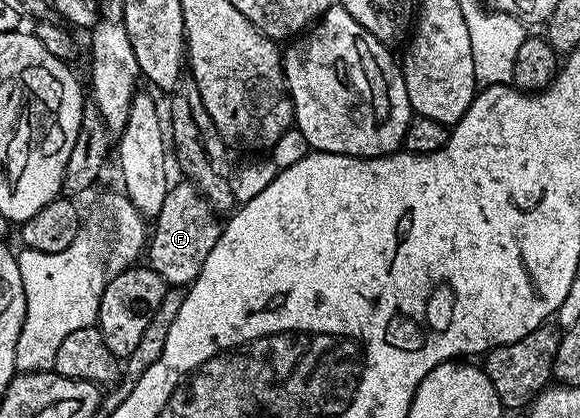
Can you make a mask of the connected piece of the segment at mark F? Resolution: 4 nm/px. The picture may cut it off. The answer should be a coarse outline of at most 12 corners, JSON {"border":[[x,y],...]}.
{"border":[[191,182],[154,217],[146,264],[191,285],[222,231]]}

